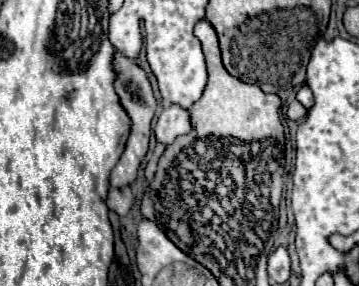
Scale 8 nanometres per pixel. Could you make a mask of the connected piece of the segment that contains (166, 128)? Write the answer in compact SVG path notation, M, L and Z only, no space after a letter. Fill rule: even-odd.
M169 106L161 112L157 124L155 124L155 138L157 142L169 146L177 136L187 134L187 130L191 130L189 118L187 118L187 110L183 110L181 106Z

